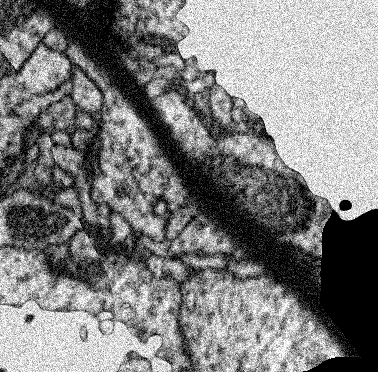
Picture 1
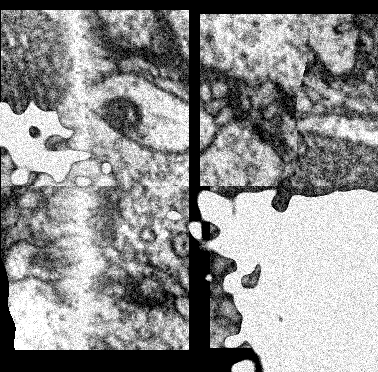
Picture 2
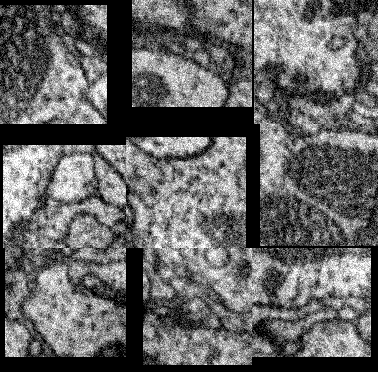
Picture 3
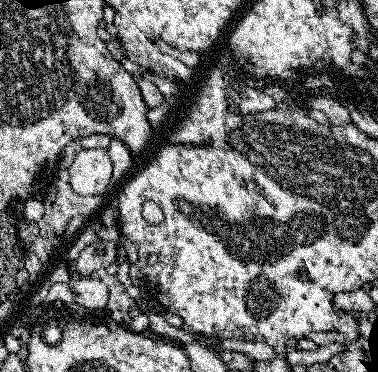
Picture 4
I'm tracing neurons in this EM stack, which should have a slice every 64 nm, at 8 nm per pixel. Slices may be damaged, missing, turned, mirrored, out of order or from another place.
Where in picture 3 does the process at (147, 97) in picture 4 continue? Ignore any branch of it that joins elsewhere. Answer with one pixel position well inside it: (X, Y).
(94, 67)

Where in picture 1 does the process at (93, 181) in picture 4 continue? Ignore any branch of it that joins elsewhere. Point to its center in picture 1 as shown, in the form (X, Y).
(46, 71)

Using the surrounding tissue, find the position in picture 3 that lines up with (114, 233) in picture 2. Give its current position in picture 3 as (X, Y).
(154, 251)

